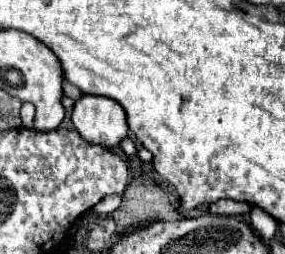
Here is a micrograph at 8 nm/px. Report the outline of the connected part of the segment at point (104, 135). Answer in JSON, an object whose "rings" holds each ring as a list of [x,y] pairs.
{"rings":[[[83,95],[77,99],[71,121],[85,141],[101,143],[103,147],[117,147],[129,133],[123,107],[101,95]]]}

